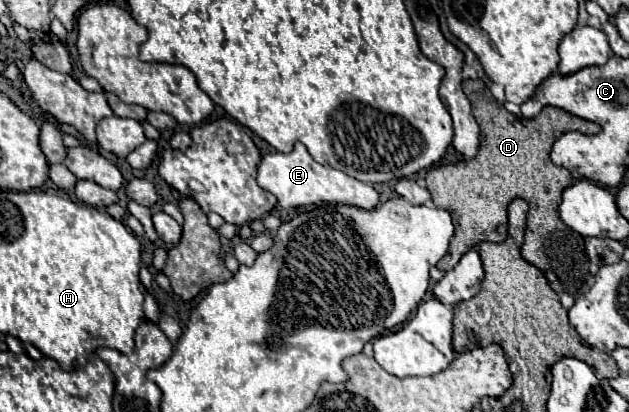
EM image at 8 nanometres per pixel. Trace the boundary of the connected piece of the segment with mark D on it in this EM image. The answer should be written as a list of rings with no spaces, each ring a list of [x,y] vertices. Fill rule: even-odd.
[[[475,79],[463,81],[463,91],[471,101],[473,115],[481,129],[481,145],[473,159],[459,161],[455,165],[443,165],[429,169],[425,175],[427,189],[433,197],[433,205],[445,211],[451,211],[455,223],[455,235],[451,237],[447,254],[437,263],[439,271],[451,271],[465,249],[463,245],[479,245],[481,241],[501,243],[507,239],[507,205],[511,199],[525,199],[529,203],[529,217],[525,229],[525,243],[521,255],[531,265],[539,267],[551,289],[561,293],[581,293],[589,281],[589,257],[585,253],[583,237],[569,229],[557,213],[561,203],[561,193],[573,183],[573,177],[567,169],[553,165],[549,159],[551,147],[567,131],[583,131],[592,135],[601,131],[597,123],[585,121],[581,117],[569,115],[557,107],[545,107],[533,119],[521,119],[493,99],[489,87]],[[493,213],[493,217],[491,217]]]

